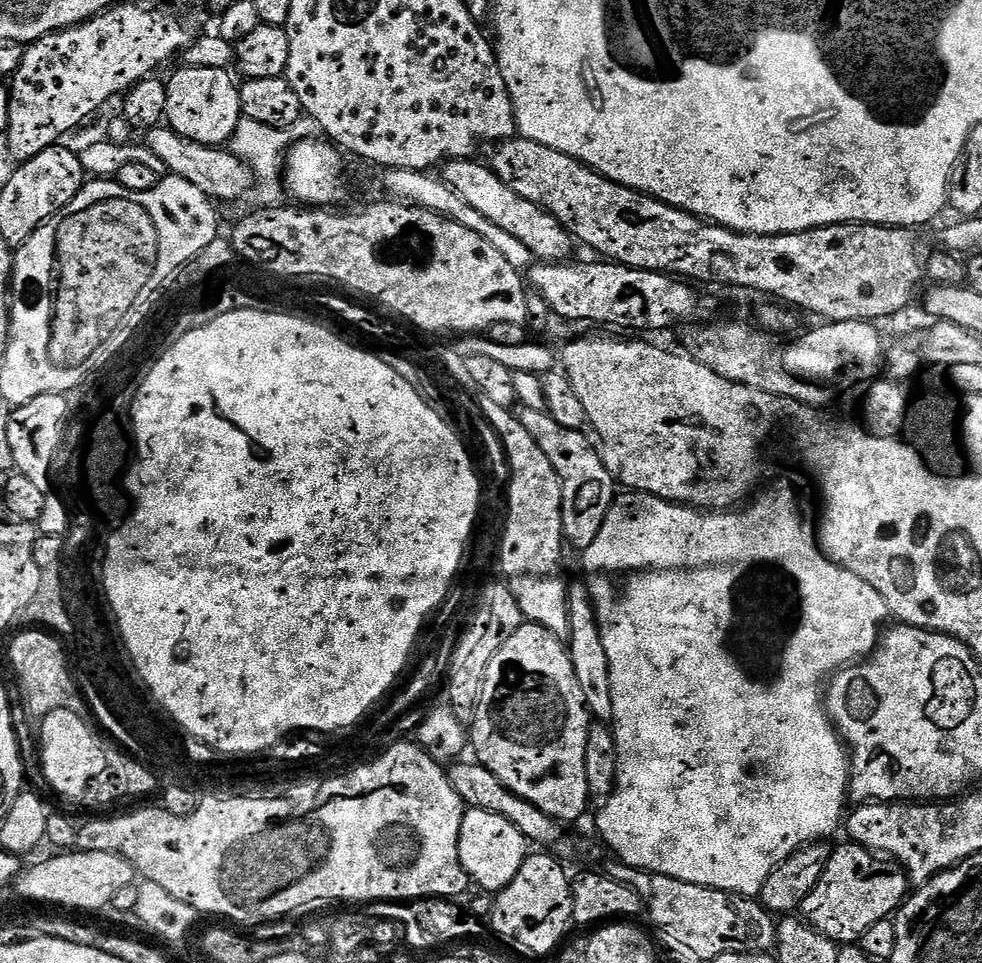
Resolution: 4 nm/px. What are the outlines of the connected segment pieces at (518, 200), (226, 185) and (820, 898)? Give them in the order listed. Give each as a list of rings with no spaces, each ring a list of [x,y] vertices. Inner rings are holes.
[[[472,158],[452,160],[443,165],[442,171],[444,183],[455,189],[465,204],[518,238],[535,259],[543,263],[565,263],[573,257],[571,254],[576,242],[570,231],[557,222],[552,213],[545,211],[539,204],[527,202],[511,185],[502,182],[489,165],[482,165]]]
[[[167,126],[147,129],[146,136],[149,150],[168,167],[167,171],[171,175],[190,182],[190,186],[198,186],[198,190],[202,190],[202,194],[206,194],[213,201],[240,200],[251,190],[252,184],[254,188],[251,168],[231,150],[187,140]]]
[[[844,842],[841,848],[833,847],[831,856],[826,862],[825,870],[818,879],[809,896],[800,904],[798,912],[815,932],[822,933],[838,946],[855,945],[874,926],[874,922],[889,919],[904,903],[910,892],[910,881],[907,872],[895,862],[881,858],[875,852],[867,852],[865,848],[851,842]]]

